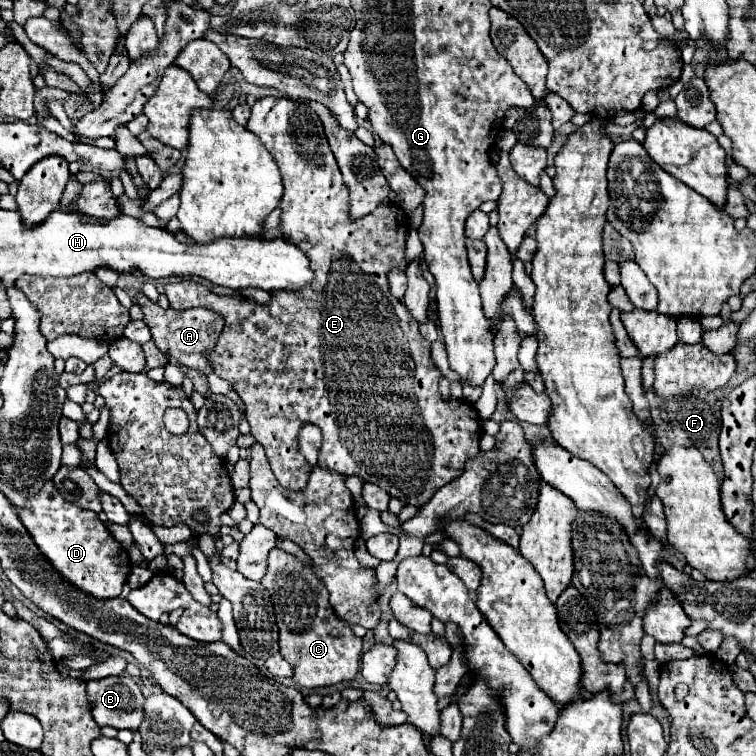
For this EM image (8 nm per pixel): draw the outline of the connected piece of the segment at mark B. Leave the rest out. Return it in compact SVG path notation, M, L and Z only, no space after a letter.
M130 675L104 677L86 683L90 711L98 725L138 729L144 717L144 695Z

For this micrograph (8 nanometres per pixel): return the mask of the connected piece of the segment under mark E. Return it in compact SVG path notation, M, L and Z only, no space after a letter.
M262 97L252 105L246 127L260 137L280 169L284 183L284 195L278 205L282 209L282 239L294 243L308 255L314 279L302 291L272 291L270 301L260 305L244 297L214 295L186 278L164 287L170 307L208 307L226 319L224 333L220 333L214 351L210 351L210 363L214 373L230 381L232 389L244 401L252 435L264 447L282 487L300 491L308 483L310 463L300 453L298 433L306 423L312 423L322 431L322 447L318 451L320 467L348 477L356 475L364 483L382 487L390 497L400 499L402 505L420 509L440 487L462 475L464 463L470 457L480 453L482 421L474 405L468 405L464 399L448 399L444 403L438 391L440 371L432 361L430 341L420 335L418 321L410 319L406 305L388 289L386 275L392 269L404 271L408 265L404 255L408 237L406 213L396 203L390 205L387 199L375 215L366 215L358 221L350 219L348 189L342 183L342 173L318 115L304 103Z

